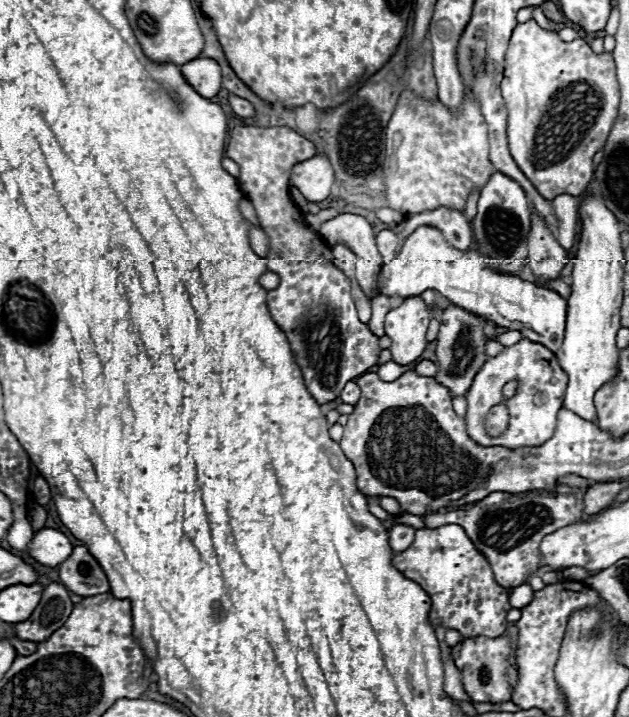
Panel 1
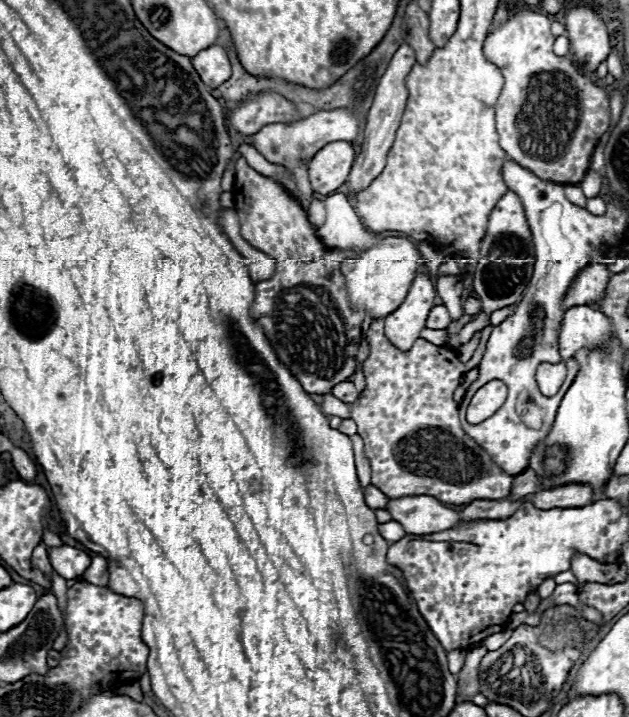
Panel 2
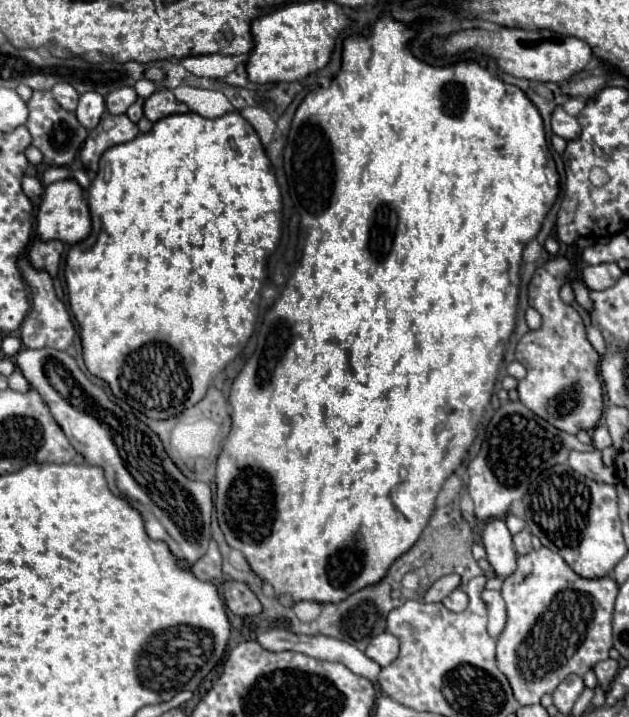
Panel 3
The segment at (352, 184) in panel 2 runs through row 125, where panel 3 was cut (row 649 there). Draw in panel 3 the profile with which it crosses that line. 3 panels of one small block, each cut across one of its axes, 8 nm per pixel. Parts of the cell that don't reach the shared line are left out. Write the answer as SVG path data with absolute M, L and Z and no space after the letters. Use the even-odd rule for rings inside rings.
M382 632L380 636L376 636L376 638L368 644L366 656L372 658L374 662L378 662L380 666L388 666L388 664L392 664L392 662L396 660L398 650L400 650L398 638L392 636L390 632Z

